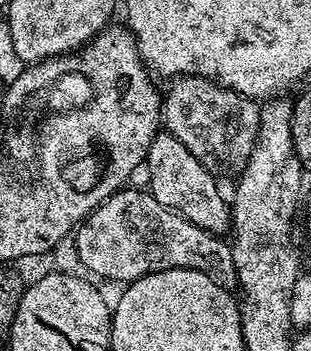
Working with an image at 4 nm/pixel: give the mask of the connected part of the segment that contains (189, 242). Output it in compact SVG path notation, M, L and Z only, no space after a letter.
M122 188L112 194L75 231L77 258L94 279L106 278L109 282L128 284L164 270L194 270L211 276L220 286L236 287L233 247L222 235L191 224L191 220L159 204L148 189L129 189Z

